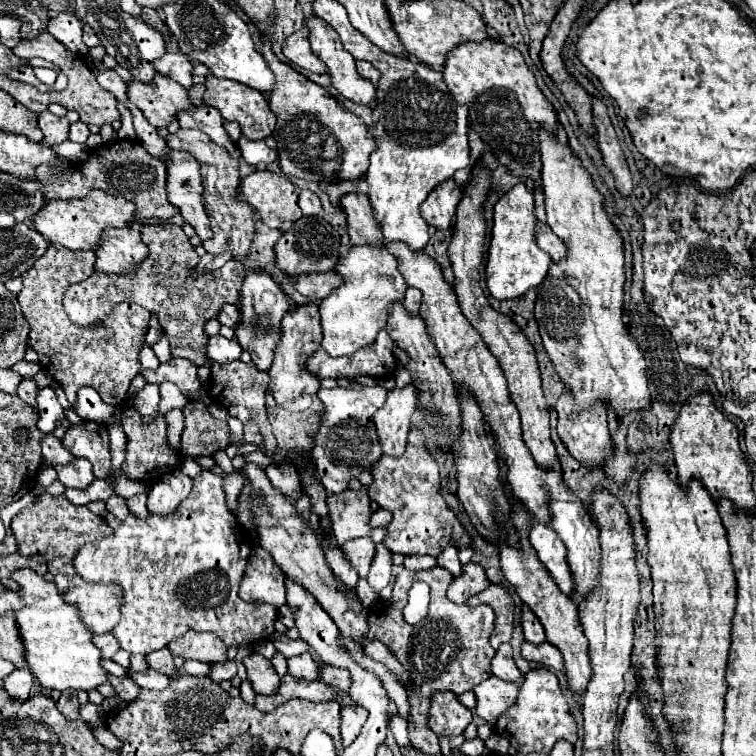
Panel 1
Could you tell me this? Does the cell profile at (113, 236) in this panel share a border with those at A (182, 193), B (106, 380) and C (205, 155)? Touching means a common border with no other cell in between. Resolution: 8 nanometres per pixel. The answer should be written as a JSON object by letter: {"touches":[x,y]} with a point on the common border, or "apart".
{"A":"apart","B":{"touches":[95,259]},"C":"apart"}

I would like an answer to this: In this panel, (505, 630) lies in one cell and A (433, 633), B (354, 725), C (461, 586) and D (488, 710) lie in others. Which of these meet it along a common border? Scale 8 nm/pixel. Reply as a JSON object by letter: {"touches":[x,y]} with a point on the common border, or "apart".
{"A":{"touches":[493,621]},"B":"apart","C":{"touches":[477,593]},"D":"apart"}

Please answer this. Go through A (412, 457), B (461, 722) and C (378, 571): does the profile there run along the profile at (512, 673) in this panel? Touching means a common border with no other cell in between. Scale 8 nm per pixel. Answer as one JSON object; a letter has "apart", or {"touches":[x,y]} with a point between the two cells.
{"A":"apart","B":"apart","C":"apart"}

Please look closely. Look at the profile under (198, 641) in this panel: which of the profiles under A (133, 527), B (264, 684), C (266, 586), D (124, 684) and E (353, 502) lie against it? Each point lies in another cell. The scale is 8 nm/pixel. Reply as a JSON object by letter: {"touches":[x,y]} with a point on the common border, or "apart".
{"A":{"touches":[200,631]},"B":"apart","C":"apart","D":"apart","E":"apart"}

